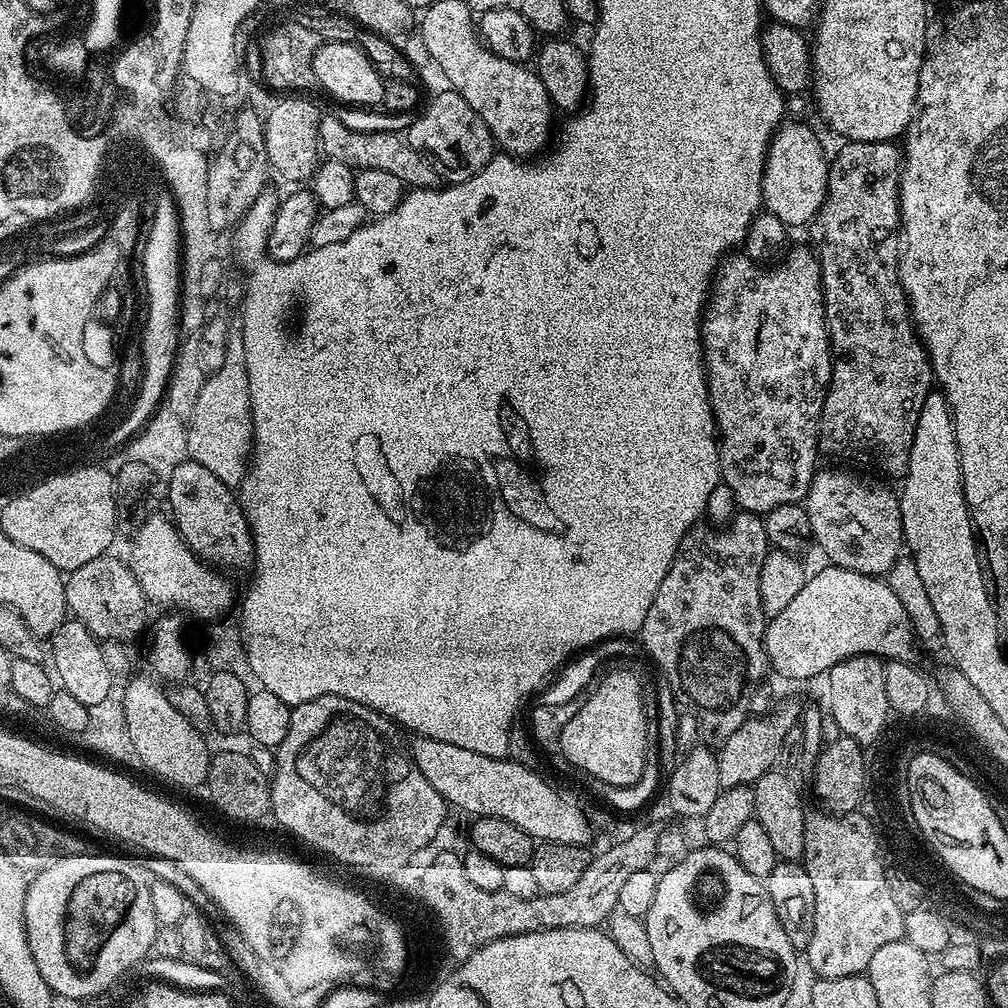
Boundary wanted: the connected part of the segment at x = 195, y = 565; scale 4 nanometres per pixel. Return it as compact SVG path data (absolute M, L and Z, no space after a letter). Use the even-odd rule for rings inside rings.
M158 514L149 515L140 524L130 559L131 570L141 584L147 603L164 608L160 610L189 612L200 620L215 621L219 612L232 604L232 584L224 577L227 575L195 556L167 515L154 515Z

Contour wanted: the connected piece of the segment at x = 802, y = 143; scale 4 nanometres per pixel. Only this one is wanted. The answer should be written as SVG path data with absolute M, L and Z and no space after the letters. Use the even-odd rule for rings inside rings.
M790 120L781 123L768 144L762 174L763 207L782 218L784 224L808 226L826 198L830 156L829 153L824 153L824 144L816 137L816 132L810 125Z

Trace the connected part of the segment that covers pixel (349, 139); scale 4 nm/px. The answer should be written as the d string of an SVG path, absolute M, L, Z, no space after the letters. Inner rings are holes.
M321 115L320 118L320 151L327 159L346 162L353 170L377 168L390 170L409 189L434 188L441 183L440 176L430 166L430 162L414 146L408 144L403 135L396 132L363 132L360 128L348 128L344 120L336 116Z

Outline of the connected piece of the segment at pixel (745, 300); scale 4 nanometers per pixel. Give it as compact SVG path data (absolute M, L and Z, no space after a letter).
M811 247L796 248L790 252L771 266L754 262L743 254L732 254L721 260L716 275L712 277L710 295L704 306L704 319L700 322L700 341L704 347L704 372L708 376L708 397L719 436L720 479L723 487L725 489L728 487L732 491L737 509L757 514L769 512L778 506L799 504L810 490L812 477L818 471L816 456L818 457L820 415L828 393L828 383L832 377L832 350L828 347L828 330L824 326L824 291L820 281L820 263L816 260L815 251Z

